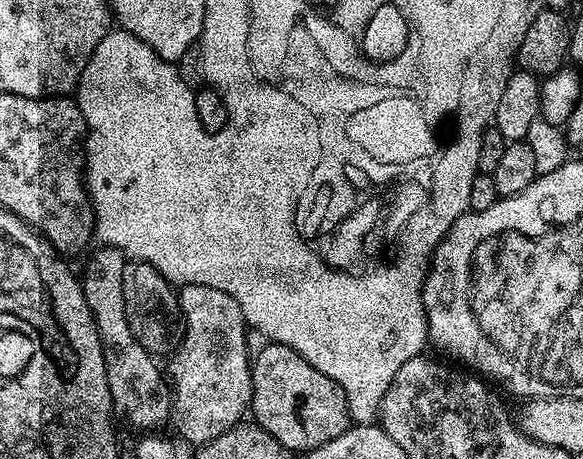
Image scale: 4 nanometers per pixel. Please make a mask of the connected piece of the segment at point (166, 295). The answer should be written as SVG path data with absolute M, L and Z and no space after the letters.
M131 260L124 268L124 308L133 336L152 356L170 355L172 344L183 340L185 323L183 309L179 307L179 296L172 279L158 270L151 260Z

